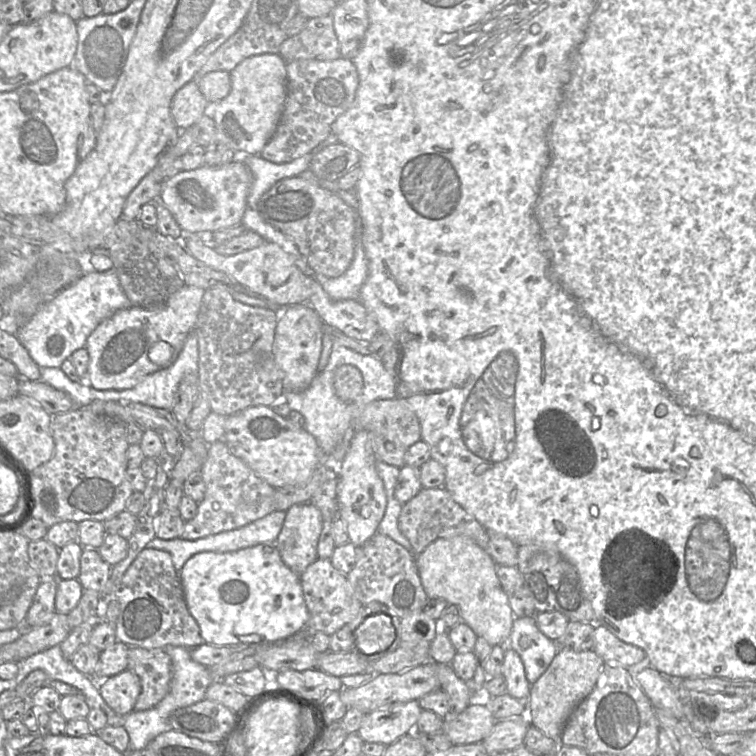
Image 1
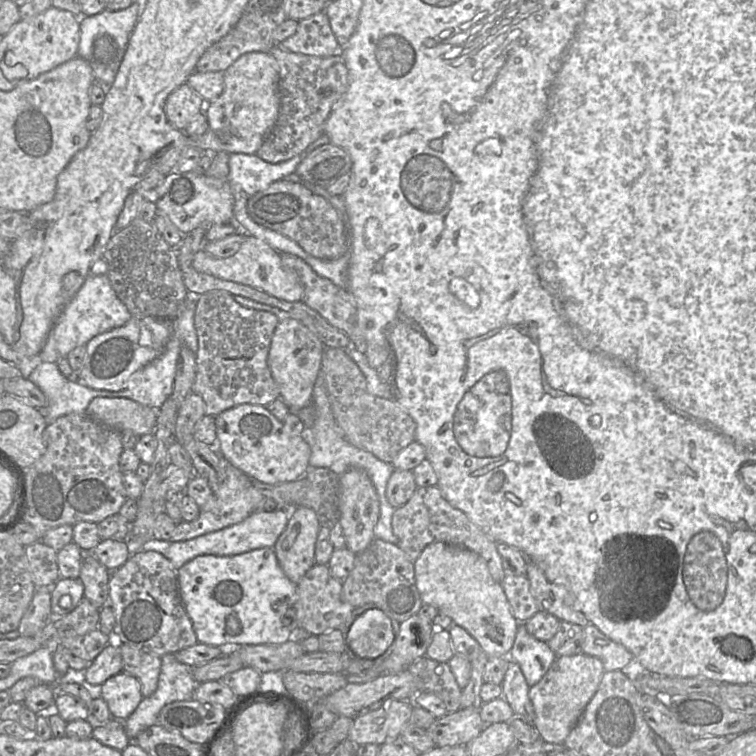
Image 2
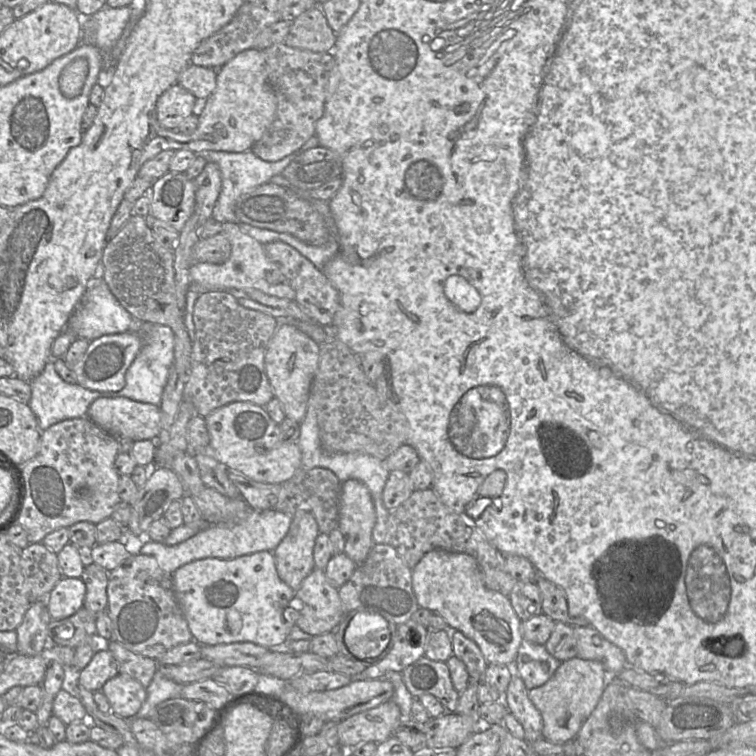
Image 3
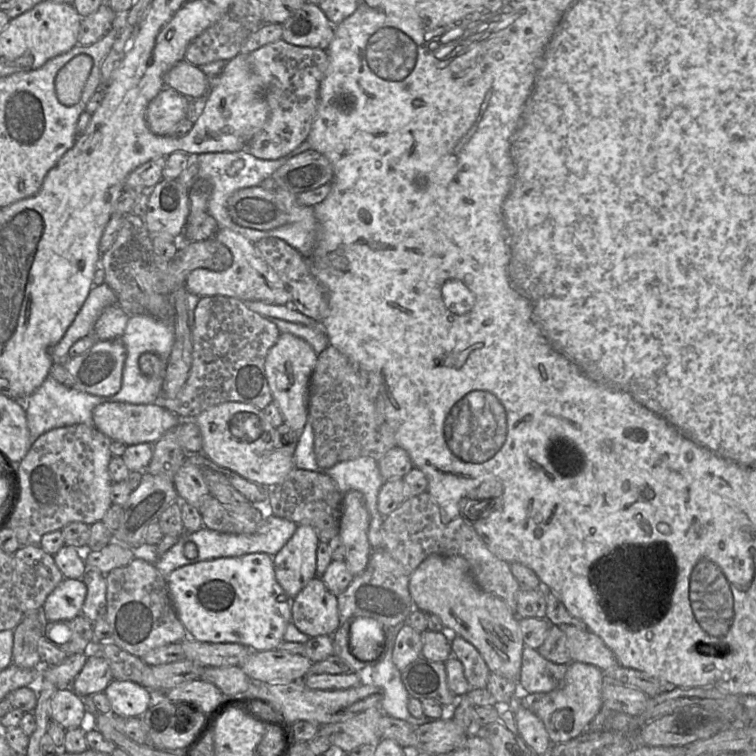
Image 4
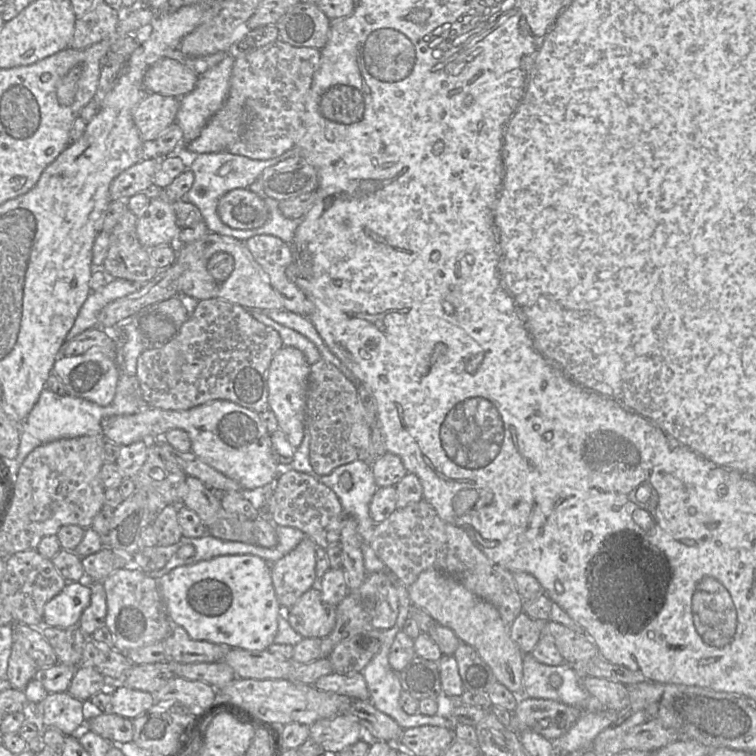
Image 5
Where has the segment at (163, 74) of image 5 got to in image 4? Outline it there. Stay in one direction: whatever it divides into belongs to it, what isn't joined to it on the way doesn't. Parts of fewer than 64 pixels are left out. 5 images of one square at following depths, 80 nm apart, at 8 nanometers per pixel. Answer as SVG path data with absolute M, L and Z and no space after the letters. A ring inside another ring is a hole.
M183 59L176 63L164 76L166 88L172 88L189 99L207 96L212 84L197 65Z

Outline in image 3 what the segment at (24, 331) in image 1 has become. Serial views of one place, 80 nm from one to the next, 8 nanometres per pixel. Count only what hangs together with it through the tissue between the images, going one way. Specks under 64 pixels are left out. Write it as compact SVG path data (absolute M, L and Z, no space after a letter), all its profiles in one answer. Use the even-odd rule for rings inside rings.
M102 278L94 279L86 290L71 315L66 330L76 339L90 342L105 335L127 332L134 323L132 315L123 308Z

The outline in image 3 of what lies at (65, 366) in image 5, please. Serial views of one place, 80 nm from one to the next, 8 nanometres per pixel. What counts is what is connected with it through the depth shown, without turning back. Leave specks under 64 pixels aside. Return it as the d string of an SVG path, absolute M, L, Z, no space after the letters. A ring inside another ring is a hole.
M133 331L105 335L90 341L83 356L69 368L76 375L77 384L84 388L99 392L118 392L124 388L126 371L137 357L141 347L141 339Z

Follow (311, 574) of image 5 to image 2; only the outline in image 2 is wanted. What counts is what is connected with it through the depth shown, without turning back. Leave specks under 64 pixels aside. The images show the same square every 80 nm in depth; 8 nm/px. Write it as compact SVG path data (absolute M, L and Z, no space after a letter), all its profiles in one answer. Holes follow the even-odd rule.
M298 506L274 545L282 571L295 584L315 564L315 545L319 529L315 511Z

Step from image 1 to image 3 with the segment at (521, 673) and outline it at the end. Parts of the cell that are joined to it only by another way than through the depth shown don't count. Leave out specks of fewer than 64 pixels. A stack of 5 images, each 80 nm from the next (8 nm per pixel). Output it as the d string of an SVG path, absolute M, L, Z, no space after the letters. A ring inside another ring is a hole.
M513 671L513 677L503 694L502 701L509 712L520 722L529 743L542 738L543 719L539 710L529 699L529 690L523 680Z

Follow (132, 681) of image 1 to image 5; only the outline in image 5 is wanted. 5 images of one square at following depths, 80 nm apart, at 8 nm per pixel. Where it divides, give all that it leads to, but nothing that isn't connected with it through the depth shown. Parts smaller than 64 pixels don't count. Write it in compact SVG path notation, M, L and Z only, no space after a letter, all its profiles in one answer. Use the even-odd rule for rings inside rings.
M122 684L110 686L112 712L134 719L156 704L154 694L129 688Z

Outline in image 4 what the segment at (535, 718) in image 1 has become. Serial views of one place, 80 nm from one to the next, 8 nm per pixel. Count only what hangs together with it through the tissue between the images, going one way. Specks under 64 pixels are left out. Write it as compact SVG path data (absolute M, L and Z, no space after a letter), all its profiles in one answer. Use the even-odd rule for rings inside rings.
M572 661L556 689L546 693L520 694L520 704L538 716L552 744L567 742L584 733L602 708L604 671L583 662Z

